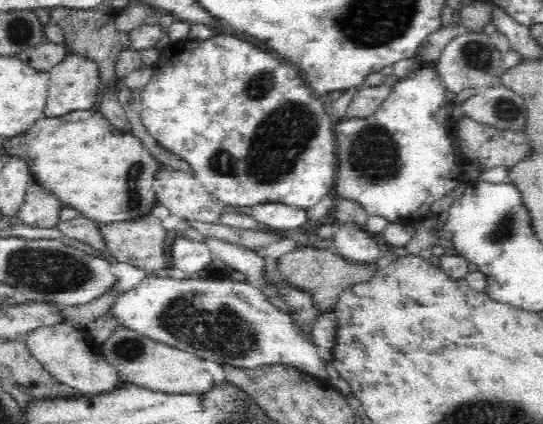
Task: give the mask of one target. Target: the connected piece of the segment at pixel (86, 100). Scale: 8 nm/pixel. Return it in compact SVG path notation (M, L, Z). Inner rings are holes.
M69 54L61 61L52 67L49 71L50 83L47 92L47 103L44 107L45 118L64 118L79 110L93 110L97 94L99 75L97 72L97 64L83 57L76 57Z

